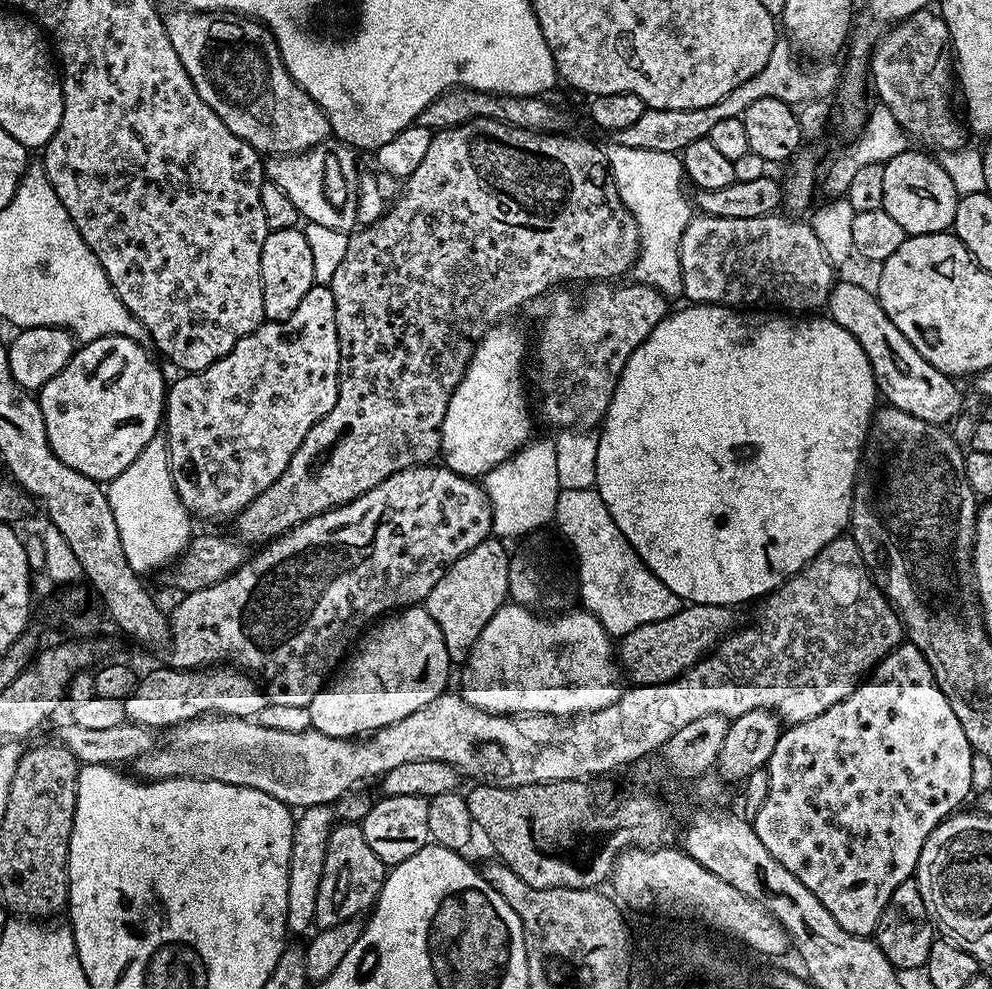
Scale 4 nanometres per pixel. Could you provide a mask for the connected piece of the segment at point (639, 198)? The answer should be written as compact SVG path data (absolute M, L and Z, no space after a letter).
M615 142L609 144L606 151L612 181L626 210L630 210L640 235L640 255L632 265L631 279L658 290L665 298L683 297L682 234L686 234L686 226L694 215L690 196L684 193L686 177L683 159L674 152L634 150L634 146L622 146Z

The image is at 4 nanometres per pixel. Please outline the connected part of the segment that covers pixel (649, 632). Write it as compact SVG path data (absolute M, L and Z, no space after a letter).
M688 604L681 606L670 618L662 618L658 622L646 622L646 626L638 626L638 630L630 630L630 634L619 637L615 649L620 671L625 677L632 679L633 685L665 684L676 680L690 671L699 660L703 660L709 652L719 645L737 627L736 616L726 604Z

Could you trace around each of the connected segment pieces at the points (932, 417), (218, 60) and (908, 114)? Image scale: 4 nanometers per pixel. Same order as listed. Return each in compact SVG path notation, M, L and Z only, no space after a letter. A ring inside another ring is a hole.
M852 280L833 283L832 293L828 296L827 315L842 330L854 334L858 346L866 350L866 358L870 358L870 366L874 370L876 387L879 395L884 396L889 405L898 410L906 410L906 414L914 414L914 418L922 418L922 422L948 426L959 415L963 408L962 390L956 386L957 381L944 372L938 371L890 322L886 310L882 310L875 291L863 288Z
M175 11L167 13L164 22L170 34L170 46L174 46L174 54L178 54L178 62L182 62L186 74L190 74L190 82L194 82L202 102L206 102L206 106L210 106L210 110L214 110L214 114L218 114L238 138L261 154L277 156L306 152L329 139L328 115L288 73L268 25L230 12Z
M936 10L915 12L885 32L888 33L881 40L875 41L870 61L870 84L876 87L875 99L894 114L898 126L913 141L921 140L937 153L965 147L964 139L970 132L958 115L958 108L952 105L954 57L944 17Z

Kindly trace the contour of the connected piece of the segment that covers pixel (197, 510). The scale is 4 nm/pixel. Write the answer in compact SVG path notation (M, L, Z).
M314 286L298 302L298 310L290 318L261 324L238 341L230 354L218 358L206 370L181 375L181 380L173 384L171 381L162 422L168 437L174 486L188 513L204 520L231 521L275 482L278 474L290 466L290 458L294 458L294 450L310 434L310 426L334 410L341 367L334 294L331 287Z

